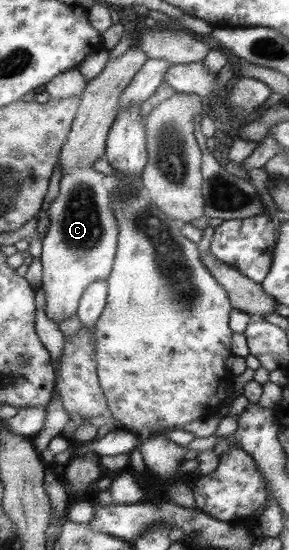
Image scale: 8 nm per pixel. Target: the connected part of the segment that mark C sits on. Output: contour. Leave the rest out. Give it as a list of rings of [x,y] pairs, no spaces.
[[[81,167],[62,174],[58,195],[46,210],[49,225],[42,237],[39,257],[41,289],[44,314],[57,325],[75,316],[80,297],[89,284],[105,281],[111,274],[119,227],[112,215],[110,196],[108,179],[92,167]]]

